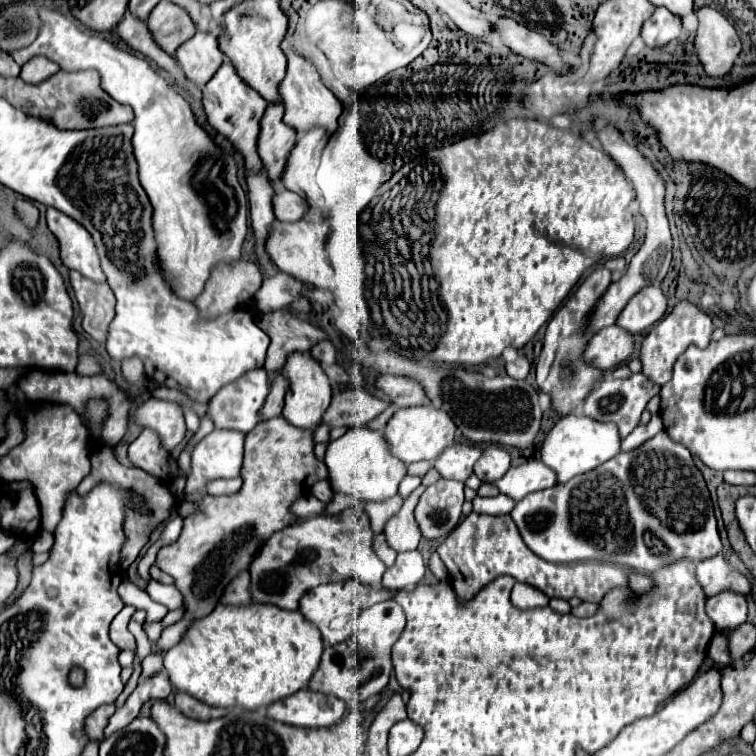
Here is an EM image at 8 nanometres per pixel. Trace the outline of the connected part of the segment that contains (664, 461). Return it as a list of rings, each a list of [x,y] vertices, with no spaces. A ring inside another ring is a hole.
[[[660,431],[630,453],[618,453],[618,457],[606,461],[602,467],[576,475],[574,479],[550,489],[528,493],[516,503],[510,515],[528,549],[550,563],[596,559],[620,563],[638,573],[652,573],[684,557],[692,561],[714,557],[722,549],[712,499],[702,473],[694,465],[690,451],[682,443],[672,441],[666,431]]]

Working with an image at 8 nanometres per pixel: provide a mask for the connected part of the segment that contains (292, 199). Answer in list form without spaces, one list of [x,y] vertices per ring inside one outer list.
[[[280,189],[274,195],[272,205],[274,205],[276,219],[280,221],[300,221],[306,217],[306,211],[308,211],[306,201],[288,189]]]

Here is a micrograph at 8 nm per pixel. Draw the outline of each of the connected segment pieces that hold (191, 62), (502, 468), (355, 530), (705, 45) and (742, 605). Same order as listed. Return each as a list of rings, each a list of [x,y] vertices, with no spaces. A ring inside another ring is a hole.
[[[198,31],[190,41],[186,41],[178,49],[176,59],[180,61],[188,81],[202,87],[214,77],[214,73],[222,65],[224,53],[220,51],[218,37],[214,33]]]
[[[486,447],[482,457],[474,465],[474,473],[480,481],[492,483],[510,469],[510,455],[502,447]]]
[[[352,507],[332,517],[314,517],[306,523],[276,531],[252,561],[252,601],[294,611],[302,593],[322,583],[358,579],[368,585],[378,585],[386,565],[372,551],[372,535],[368,515]]]
[[[702,7],[698,11],[696,53],[710,77],[728,75],[740,55],[740,39],[734,25],[718,9]]]
[[[724,589],[718,595],[708,599],[706,613],[720,631],[738,629],[746,621],[746,615],[748,615],[746,595]]]

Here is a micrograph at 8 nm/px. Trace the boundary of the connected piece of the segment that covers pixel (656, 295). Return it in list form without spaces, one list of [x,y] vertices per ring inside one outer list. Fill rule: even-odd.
[[[660,287],[640,289],[622,309],[616,319],[616,325],[626,329],[628,333],[642,333],[654,323],[658,323],[666,313],[666,295]]]

